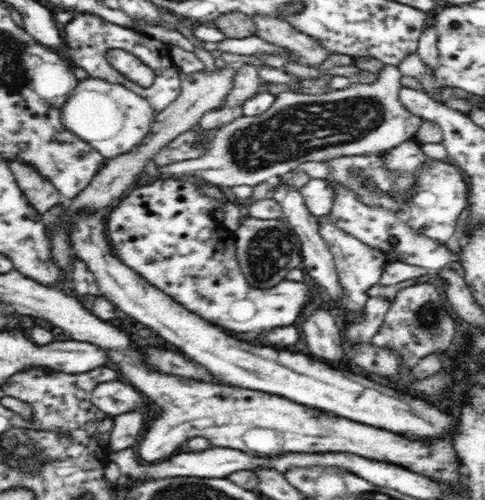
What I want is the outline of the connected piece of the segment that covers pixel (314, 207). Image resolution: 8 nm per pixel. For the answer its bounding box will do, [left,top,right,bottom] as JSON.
[300,178,336,216]

